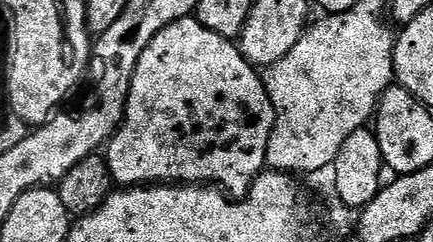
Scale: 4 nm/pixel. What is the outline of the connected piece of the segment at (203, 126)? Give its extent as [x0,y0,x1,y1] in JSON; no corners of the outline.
[104,16,274,199]

